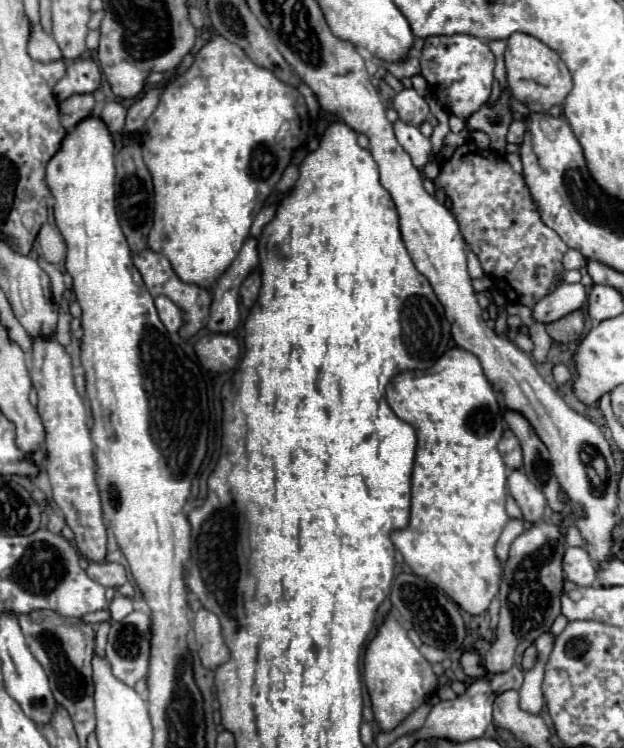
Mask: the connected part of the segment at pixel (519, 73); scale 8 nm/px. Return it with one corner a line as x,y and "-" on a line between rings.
522,32
512,34
508,38
504,60
506,60
506,82
512,92
512,98
526,104
532,112
548,112
552,106
560,106
568,96
568,92
572,90
572,78
566,64
552,48
548,48
534,36

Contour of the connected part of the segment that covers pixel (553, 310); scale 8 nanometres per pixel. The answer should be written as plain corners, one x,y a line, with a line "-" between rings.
560,284
554,292
544,296
532,308
532,318
542,324
552,324
562,316
582,308
586,300
586,288
582,284

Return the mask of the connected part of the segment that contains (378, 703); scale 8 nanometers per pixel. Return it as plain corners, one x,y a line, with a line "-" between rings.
390,614
380,626
376,638
367,644
363,657
362,681
368,689
374,720
382,732
394,730
404,718
408,718
426,698
436,690
438,676
434,674
430,662
418,652
418,648
406,636
394,614

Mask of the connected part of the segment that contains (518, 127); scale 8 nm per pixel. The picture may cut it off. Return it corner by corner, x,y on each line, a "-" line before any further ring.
512,122
510,128
508,128
506,140
514,142
514,144
520,144
522,138
524,138
524,122

